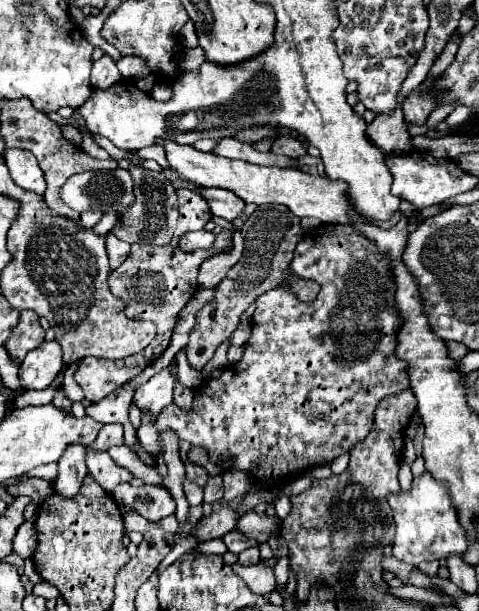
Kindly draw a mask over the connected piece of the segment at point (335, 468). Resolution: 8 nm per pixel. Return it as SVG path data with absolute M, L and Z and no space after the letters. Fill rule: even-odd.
M346 452L345 454L333 459L330 463L330 469L333 475L339 475L344 472L349 464L350 454Z

